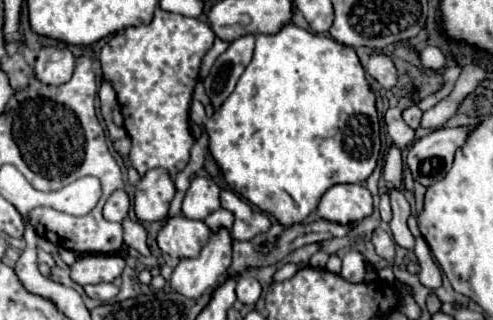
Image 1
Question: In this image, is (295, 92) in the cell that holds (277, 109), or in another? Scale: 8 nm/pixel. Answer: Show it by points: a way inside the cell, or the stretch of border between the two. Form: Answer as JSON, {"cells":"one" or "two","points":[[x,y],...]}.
{"cells":"one","points":[[286,100]]}

